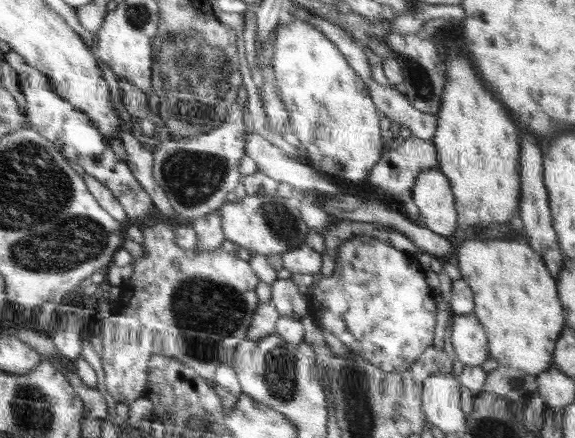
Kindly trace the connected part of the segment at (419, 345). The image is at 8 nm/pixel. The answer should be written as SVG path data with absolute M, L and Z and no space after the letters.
M357 235L341 243L331 276L315 281L310 290L307 318L316 320L327 332L339 338L350 351L385 372L409 369L420 354L432 345L435 332L437 292L428 287L425 269L415 255L407 254L371 235Z

